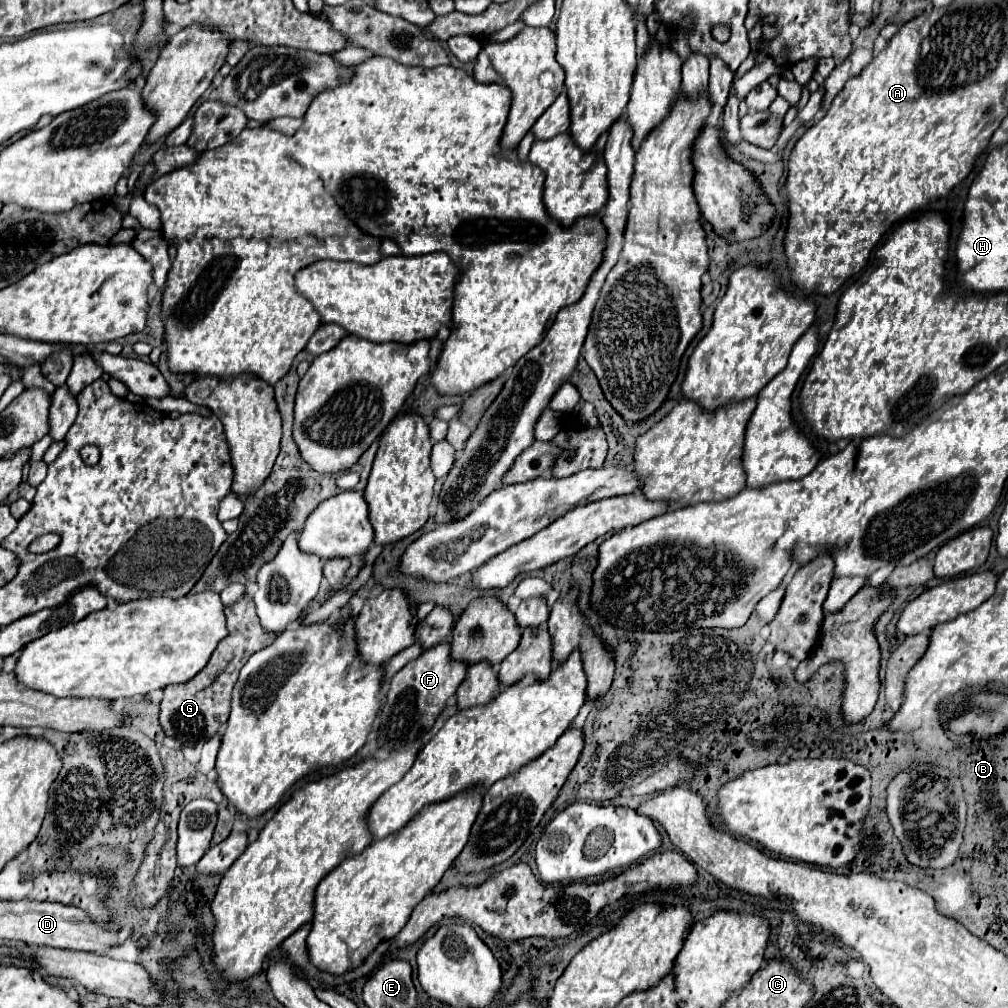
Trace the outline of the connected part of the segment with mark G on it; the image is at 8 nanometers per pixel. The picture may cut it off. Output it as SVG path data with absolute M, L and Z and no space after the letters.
M244 593L242 601L236 601L226 607L228 619L228 637L222 639L212 653L208 665L188 683L170 685L164 689L162 709L160 709L160 725L164 733L174 739L180 747L194 747L200 741L206 741L228 721L228 709L232 701L232 689L238 681L238 673L244 667L244 661L252 657L252 653L272 645L276 633L264 633L260 629L260 621L256 617L254 601L248 593Z

